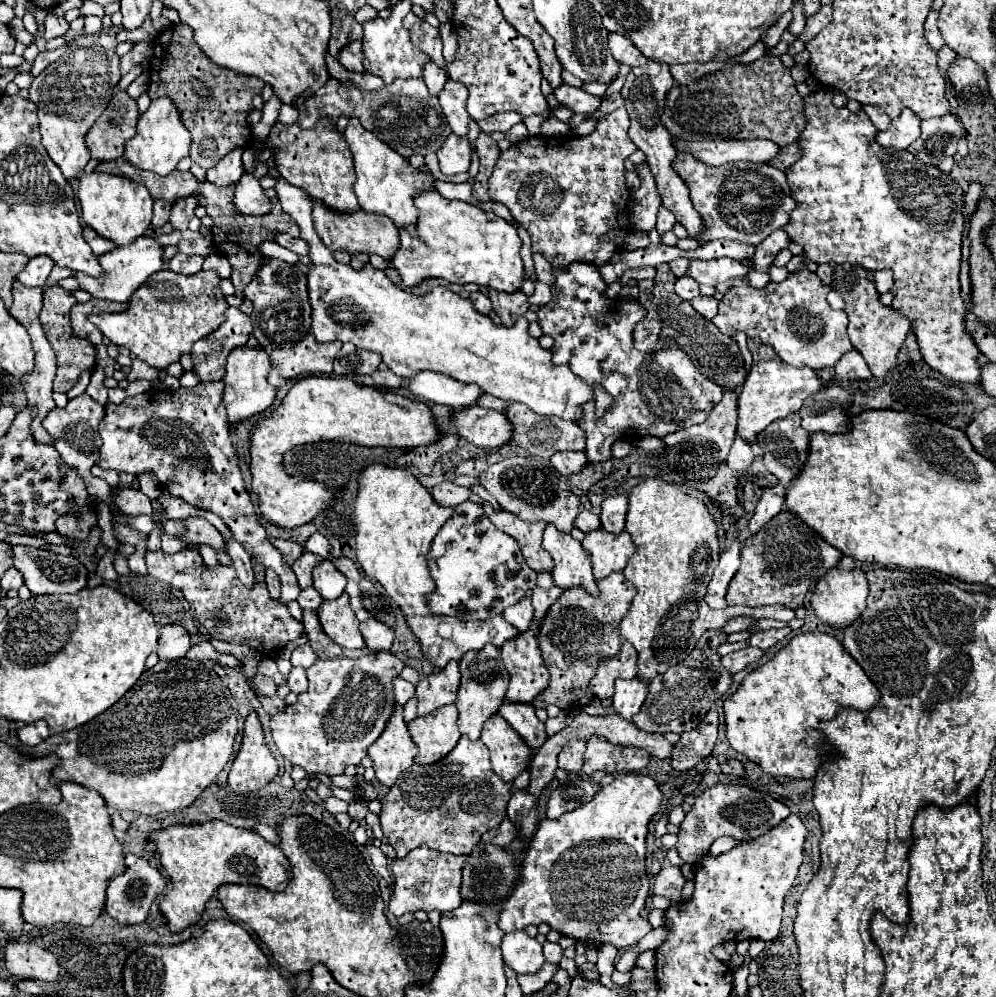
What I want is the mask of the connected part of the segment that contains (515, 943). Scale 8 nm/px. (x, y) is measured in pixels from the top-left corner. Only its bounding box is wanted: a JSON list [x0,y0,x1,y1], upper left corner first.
[502,930,544,974]

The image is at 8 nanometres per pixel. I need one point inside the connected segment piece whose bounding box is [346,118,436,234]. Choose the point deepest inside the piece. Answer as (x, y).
(387, 184)

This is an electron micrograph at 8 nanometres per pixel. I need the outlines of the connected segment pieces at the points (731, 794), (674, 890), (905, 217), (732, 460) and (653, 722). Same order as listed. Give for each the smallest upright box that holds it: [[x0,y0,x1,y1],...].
[[676,784,790,864],[654,866,684,902],[784,88,980,384],[728,438,754,476],[632,630,732,734]]

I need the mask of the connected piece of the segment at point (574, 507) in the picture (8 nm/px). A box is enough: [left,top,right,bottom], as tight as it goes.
[480,458,580,532]

